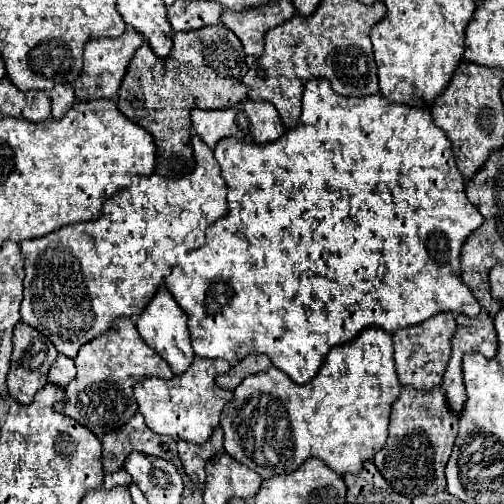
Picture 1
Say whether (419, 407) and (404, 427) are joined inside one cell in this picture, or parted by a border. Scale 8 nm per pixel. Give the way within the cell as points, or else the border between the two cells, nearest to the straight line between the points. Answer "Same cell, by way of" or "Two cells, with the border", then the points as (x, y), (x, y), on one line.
Same cell, by way of (402, 426)

